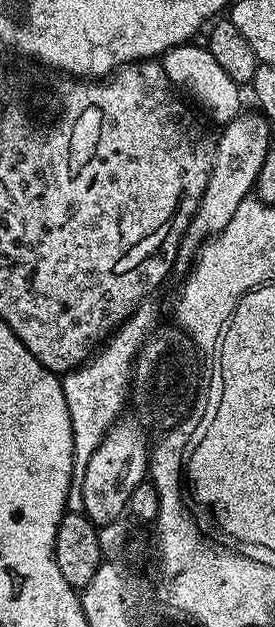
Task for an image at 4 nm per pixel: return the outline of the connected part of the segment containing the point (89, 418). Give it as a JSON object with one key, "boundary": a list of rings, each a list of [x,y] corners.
{"boundary":[[[148,306],[136,308],[132,316],[127,317],[109,339],[79,368],[73,372],[68,372],[62,377],[63,393],[65,394],[65,406],[69,406],[69,422],[73,426],[73,450],[75,451],[75,469],[71,475],[71,489],[67,495],[68,501],[75,502],[79,500],[79,495],[83,489],[83,475],[85,466],[89,458],[97,450],[97,446],[103,441],[103,435],[114,426],[115,423],[124,415],[123,407],[127,404],[127,391],[133,388],[133,365],[139,355],[139,349],[147,343],[152,335],[151,327],[155,324],[155,312]]]}

